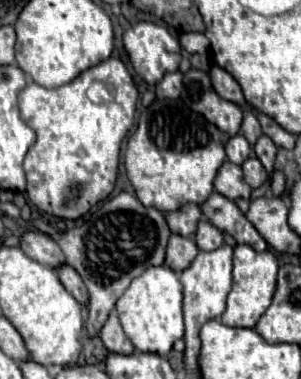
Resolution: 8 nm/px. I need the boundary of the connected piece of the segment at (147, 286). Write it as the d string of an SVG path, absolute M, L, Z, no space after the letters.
M150 266L144 274L132 280L130 288L116 304L116 312L126 336L132 340L138 352L168 354L172 344L184 336L182 322L182 284L170 266Z

